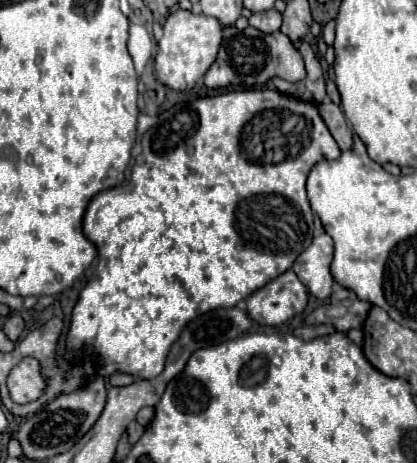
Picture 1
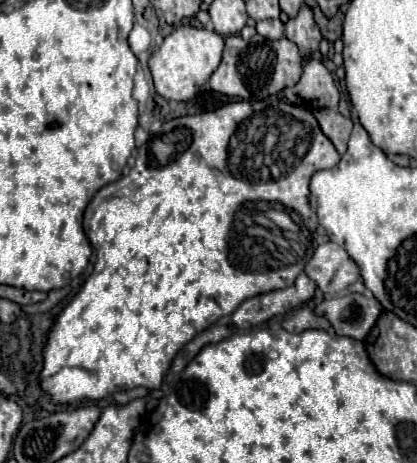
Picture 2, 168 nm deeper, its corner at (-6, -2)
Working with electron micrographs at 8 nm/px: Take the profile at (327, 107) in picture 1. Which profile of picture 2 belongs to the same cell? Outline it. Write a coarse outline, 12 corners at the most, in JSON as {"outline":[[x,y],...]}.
{"outline":[[323,108],[313,112],[323,134],[345,154],[353,128],[349,118]]}

